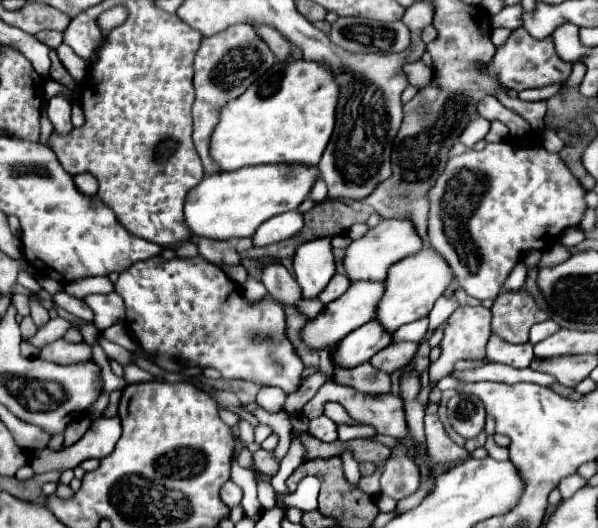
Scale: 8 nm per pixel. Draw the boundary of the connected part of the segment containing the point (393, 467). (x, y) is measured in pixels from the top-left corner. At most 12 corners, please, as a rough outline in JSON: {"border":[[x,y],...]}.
{"border":[[403,446],[391,452],[381,492],[401,500],[419,486]]}

